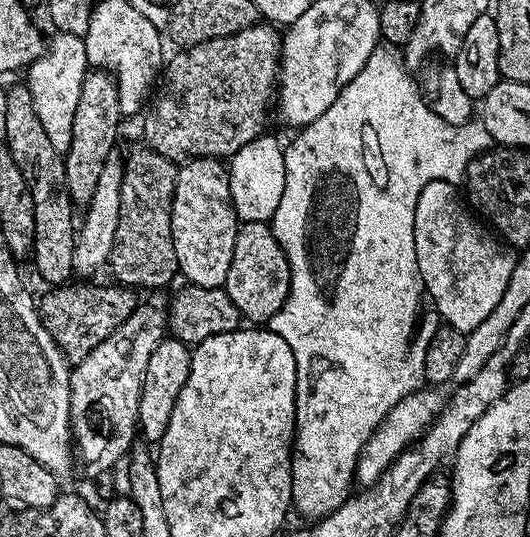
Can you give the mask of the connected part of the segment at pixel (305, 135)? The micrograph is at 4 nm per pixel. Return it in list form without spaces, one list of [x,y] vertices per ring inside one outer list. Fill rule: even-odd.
[[[379,47],[372,51],[371,57],[364,64],[363,70],[339,93],[339,97],[315,122],[311,125],[299,128],[294,134],[294,142],[285,146],[284,171],[286,182],[284,183],[284,195],[280,195],[280,207],[276,207],[272,218],[272,228],[280,247],[284,247],[286,258],[290,264],[290,294],[284,303],[284,307],[270,320],[268,328],[271,333],[280,335],[284,343],[292,349],[296,358],[296,411],[294,423],[296,426],[296,440],[292,446],[290,458],[290,474],[292,475],[292,487],[290,499],[295,510],[298,509],[306,519],[327,517],[345,502],[351,492],[350,481],[355,480],[358,468],[359,455],[363,445],[374,433],[376,427],[386,418],[388,411],[392,409],[402,398],[412,394],[425,384],[423,375],[424,351],[423,342],[412,342],[414,321],[412,318],[404,318],[403,305],[405,303],[408,312],[412,313],[422,296],[421,277],[419,275],[419,263],[416,259],[415,249],[415,225],[414,212],[416,203],[420,199],[420,191],[428,187],[433,181],[449,181],[458,183],[466,176],[466,165],[471,157],[478,156],[487,148],[488,141],[484,136],[482,122],[471,119],[466,125],[453,125],[445,122],[436,115],[424,98],[418,94],[418,85],[413,81],[411,70],[407,69],[399,50],[394,47]]]

